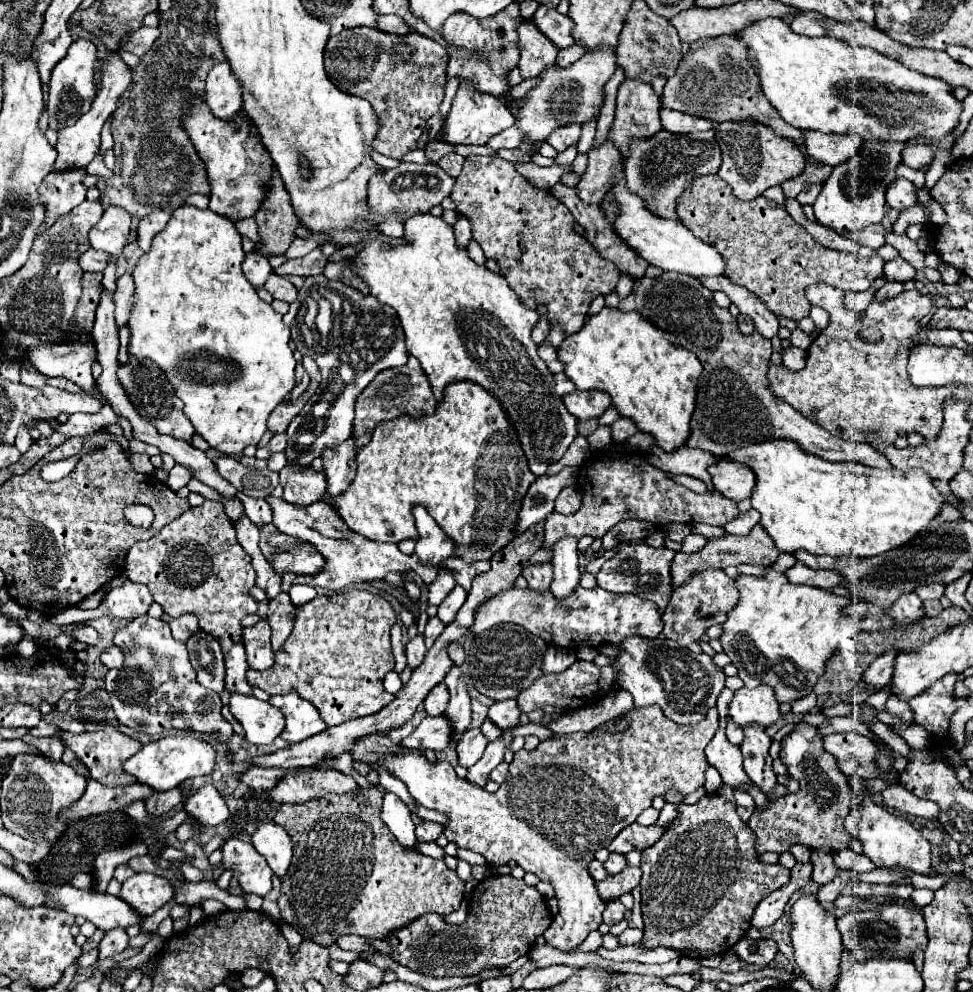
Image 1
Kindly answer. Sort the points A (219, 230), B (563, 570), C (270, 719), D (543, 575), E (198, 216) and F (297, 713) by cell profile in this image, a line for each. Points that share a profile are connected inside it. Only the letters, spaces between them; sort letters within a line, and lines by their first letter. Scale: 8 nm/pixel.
A E
B
C
D
F

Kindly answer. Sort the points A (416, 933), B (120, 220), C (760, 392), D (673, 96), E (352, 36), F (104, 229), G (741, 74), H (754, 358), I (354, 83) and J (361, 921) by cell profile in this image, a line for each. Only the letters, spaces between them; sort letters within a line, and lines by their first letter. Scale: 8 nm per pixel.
A
B F
C H
D G
E I
J

